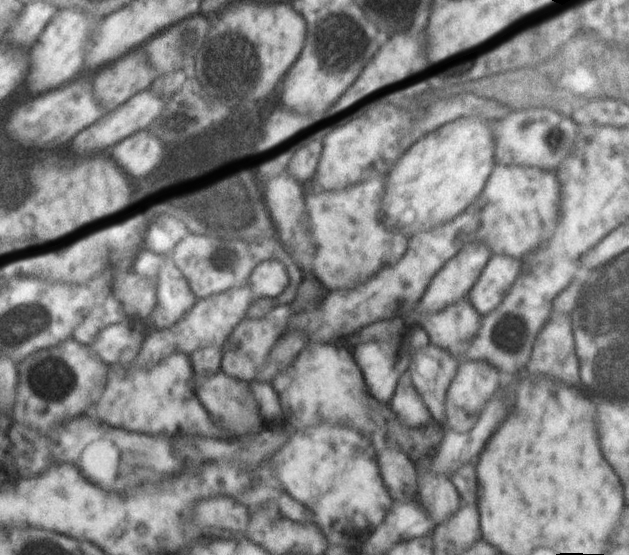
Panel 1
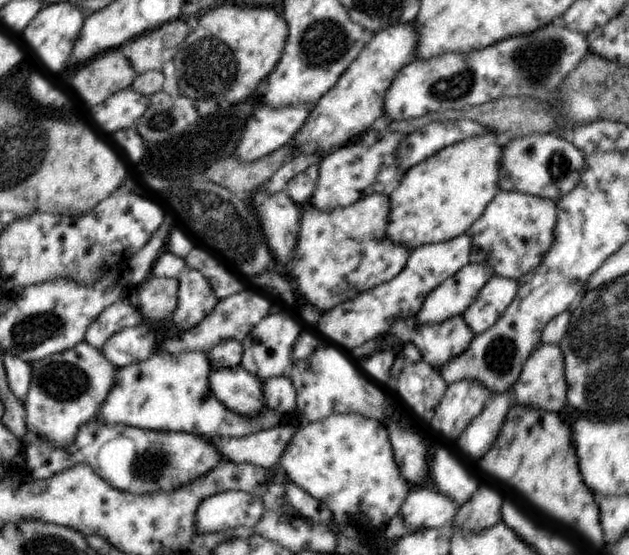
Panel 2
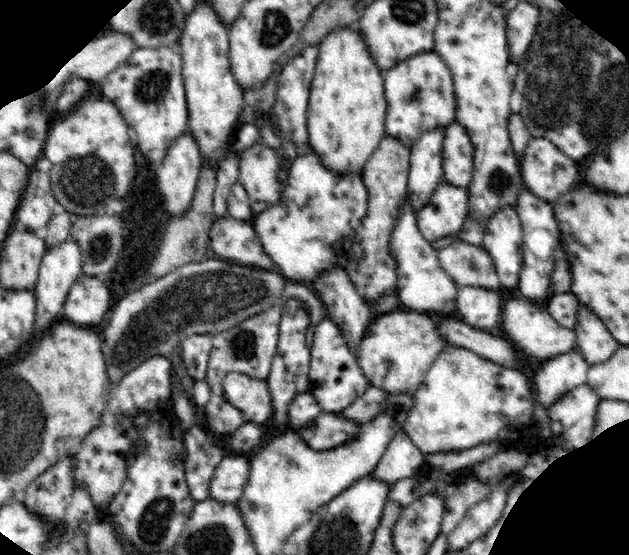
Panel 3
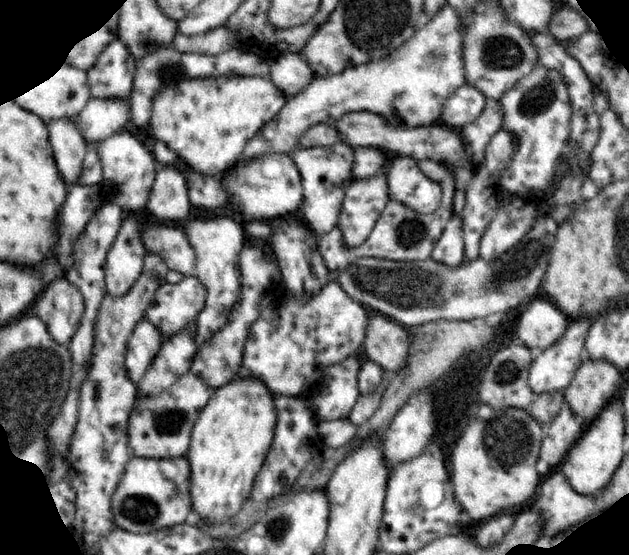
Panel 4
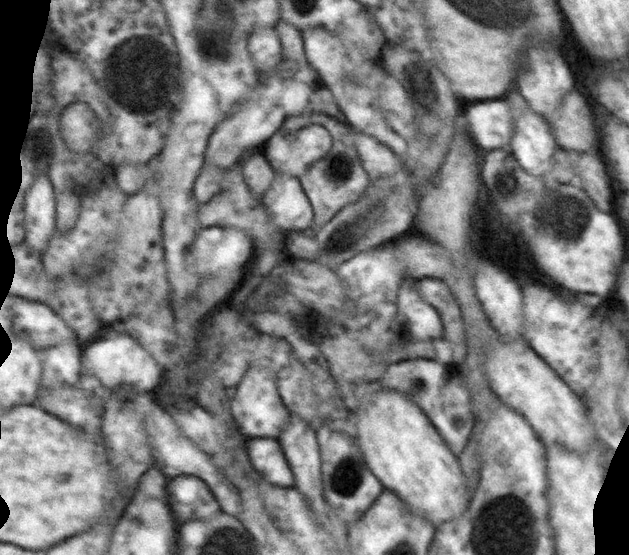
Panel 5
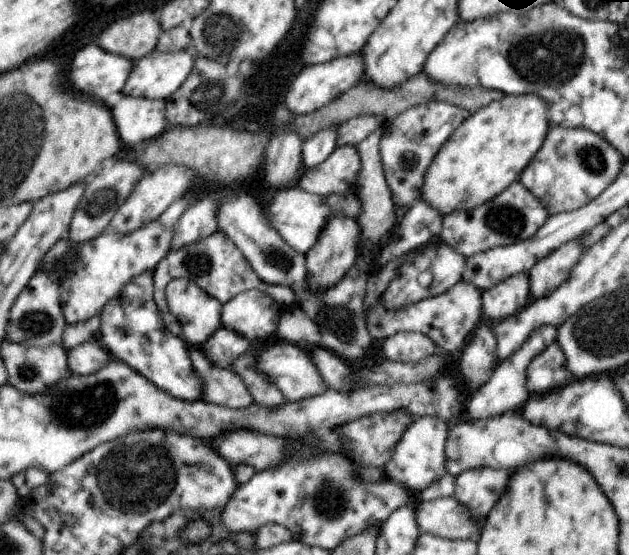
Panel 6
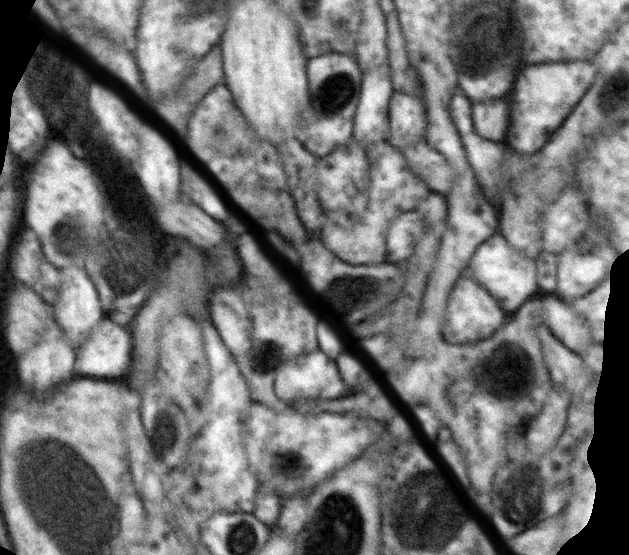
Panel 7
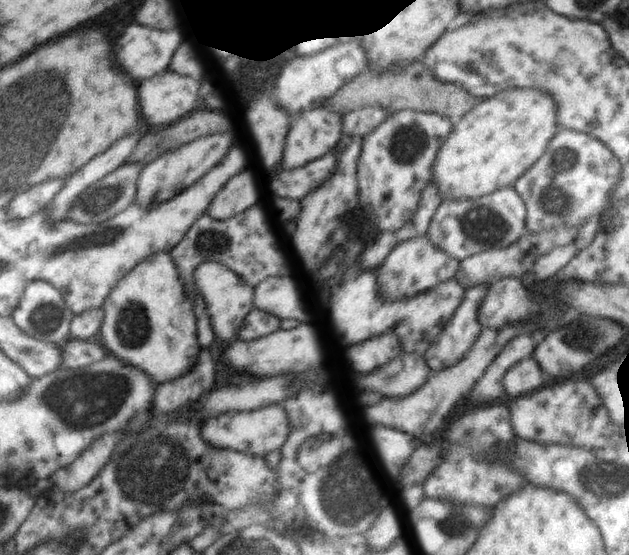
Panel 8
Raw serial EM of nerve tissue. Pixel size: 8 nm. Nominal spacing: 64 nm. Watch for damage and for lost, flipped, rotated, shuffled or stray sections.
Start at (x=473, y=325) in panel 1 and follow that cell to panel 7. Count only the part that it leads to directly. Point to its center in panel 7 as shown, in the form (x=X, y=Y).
(x=393, y=189)

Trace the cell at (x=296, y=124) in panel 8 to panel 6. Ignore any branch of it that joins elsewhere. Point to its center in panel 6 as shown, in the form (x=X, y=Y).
(x=315, y=150)

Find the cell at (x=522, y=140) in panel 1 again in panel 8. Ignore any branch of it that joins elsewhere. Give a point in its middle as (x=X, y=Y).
(x=570, y=185)

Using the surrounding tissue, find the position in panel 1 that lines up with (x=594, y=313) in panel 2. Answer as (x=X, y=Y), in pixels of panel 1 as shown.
(x=598, y=290)

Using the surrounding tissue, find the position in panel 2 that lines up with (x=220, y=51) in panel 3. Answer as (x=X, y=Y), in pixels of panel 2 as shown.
(x=400, y=63)

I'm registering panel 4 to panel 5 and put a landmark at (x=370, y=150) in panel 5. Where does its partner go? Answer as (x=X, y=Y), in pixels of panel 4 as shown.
(x=450, y=247)

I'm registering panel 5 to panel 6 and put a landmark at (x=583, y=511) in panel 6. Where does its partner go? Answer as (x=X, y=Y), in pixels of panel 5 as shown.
(x=48, y=514)

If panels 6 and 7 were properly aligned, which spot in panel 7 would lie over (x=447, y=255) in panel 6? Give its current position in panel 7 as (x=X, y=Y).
(x=341, y=160)

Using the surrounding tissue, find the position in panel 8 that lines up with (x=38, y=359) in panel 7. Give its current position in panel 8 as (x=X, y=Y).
(x=137, y=45)

